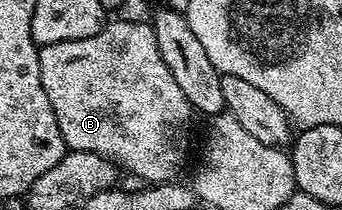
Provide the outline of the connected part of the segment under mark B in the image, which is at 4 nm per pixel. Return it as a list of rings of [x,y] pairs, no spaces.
[[[106,22],[105,28],[95,37],[83,37],[75,41],[59,41],[55,45],[41,47],[37,52],[39,57],[39,77],[43,81],[43,89],[47,93],[47,101],[51,101],[51,109],[55,113],[55,121],[59,125],[59,133],[63,137],[66,148],[70,151],[86,151],[87,153],[105,155],[118,168],[130,171],[133,175],[138,175],[149,185],[166,183],[172,180],[177,170],[181,167],[181,134],[185,131],[185,126],[189,123],[189,113],[191,106],[183,91],[179,89],[178,82],[173,78],[171,71],[164,64],[163,57],[160,56],[159,47],[156,44],[155,33],[148,22],[145,23],[113,23]]]

